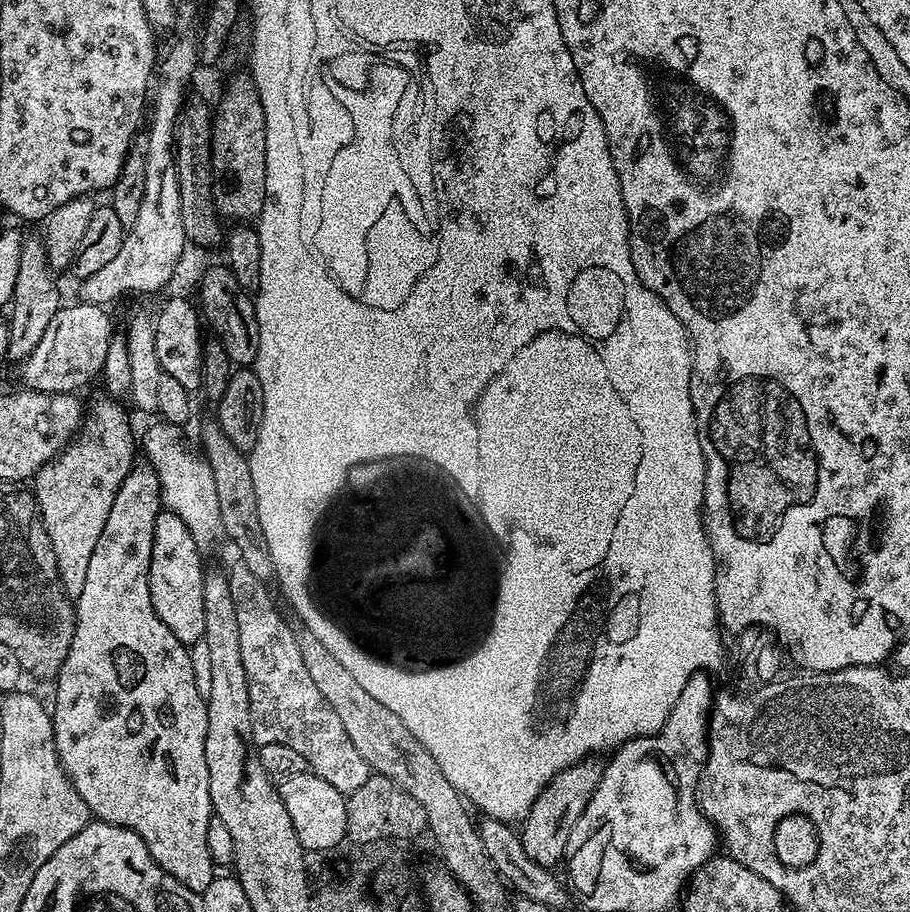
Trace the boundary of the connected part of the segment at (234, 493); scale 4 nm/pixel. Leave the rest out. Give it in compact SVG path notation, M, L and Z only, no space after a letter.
M209 422L200 428L200 444L204 447L202 458L214 474L214 486L218 489L218 506L222 509L222 524L225 537L236 547L239 563L250 566L254 578L265 582L275 581L278 569L272 557L272 550L264 533L264 520L258 518L258 498L254 494L254 478L250 478L248 457L226 434L219 424Z

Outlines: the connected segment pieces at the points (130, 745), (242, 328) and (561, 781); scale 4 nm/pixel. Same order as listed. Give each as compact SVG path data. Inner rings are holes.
M144 462L137 467L122 482L118 494L114 498L114 506L110 506L110 515L106 517L106 527L102 530L102 538L98 538L98 546L94 546L94 555L90 557L90 566L86 569L86 583L82 585L82 594L75 601L76 629L74 638L70 642L70 650L66 654L66 662L62 662L60 673L54 677L56 684L56 705L51 705L52 725L56 735L56 749L60 764L70 778L74 790L82 794L82 802L86 802L89 813L97 821L114 826L122 826L134 830L146 842L154 862L166 870L182 886L203 894L206 886L214 879L214 865L210 858L210 846L206 846L206 830L210 826L212 817L212 803L210 802L210 778L207 776L206 766L206 736L207 736L207 706L206 698L198 694L198 686L194 686L194 666L189 645L178 642L158 618L154 610L154 602L150 600L150 566L152 565L152 547L154 546L154 530L156 520L162 511L162 489L160 480L152 465Z
M219 262L213 268L207 269L202 274L198 287L198 308L202 313L202 320L205 325L212 327L211 335L222 342L226 354L232 359L233 365L252 366L258 358L258 318L256 317L256 306L253 297L242 286L238 286L238 278L229 270L227 263Z
M596 756L588 757L558 773L538 794L534 806L530 806L519 829L522 846L534 862L551 869L552 864L558 863L559 860L561 863L565 859L570 842L570 830L574 830L578 818L582 818L603 772L603 761Z

